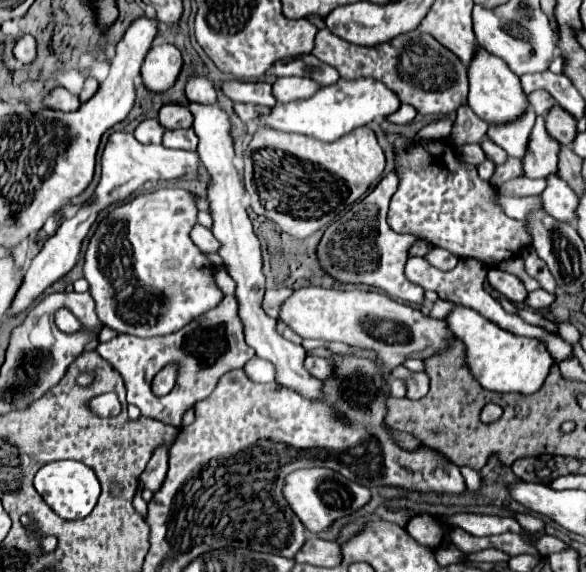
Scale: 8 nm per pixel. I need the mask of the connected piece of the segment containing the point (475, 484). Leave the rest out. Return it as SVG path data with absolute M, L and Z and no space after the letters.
M467 466L461 467L460 472L462 476L464 476L466 488L468 488L470 492L474 492L474 494L476 494L476 492L480 492L480 488L482 488L482 486L479 473Z

